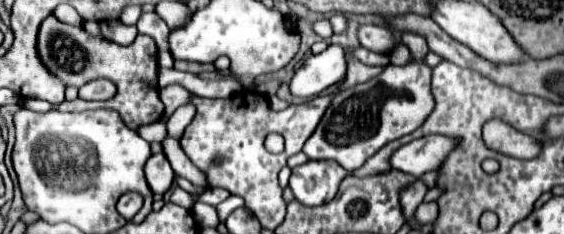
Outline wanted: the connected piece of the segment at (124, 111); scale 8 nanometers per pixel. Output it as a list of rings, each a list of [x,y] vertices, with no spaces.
[[[49,16],[41,24],[37,50],[43,64],[47,64],[49,72],[61,78],[65,86],[71,86],[71,82],[91,82],[95,78],[113,80],[117,86],[117,94],[111,100],[87,102],[77,98],[73,102],[61,102],[59,110],[81,112],[81,110],[93,110],[93,108],[111,108],[111,110],[117,110],[123,122],[133,130],[161,120],[163,102],[159,100],[159,92],[157,92],[159,90],[157,88],[157,46],[151,36],[139,34],[133,44],[121,46],[109,40],[93,38],[81,26],[69,26],[59,22],[55,16]]]

